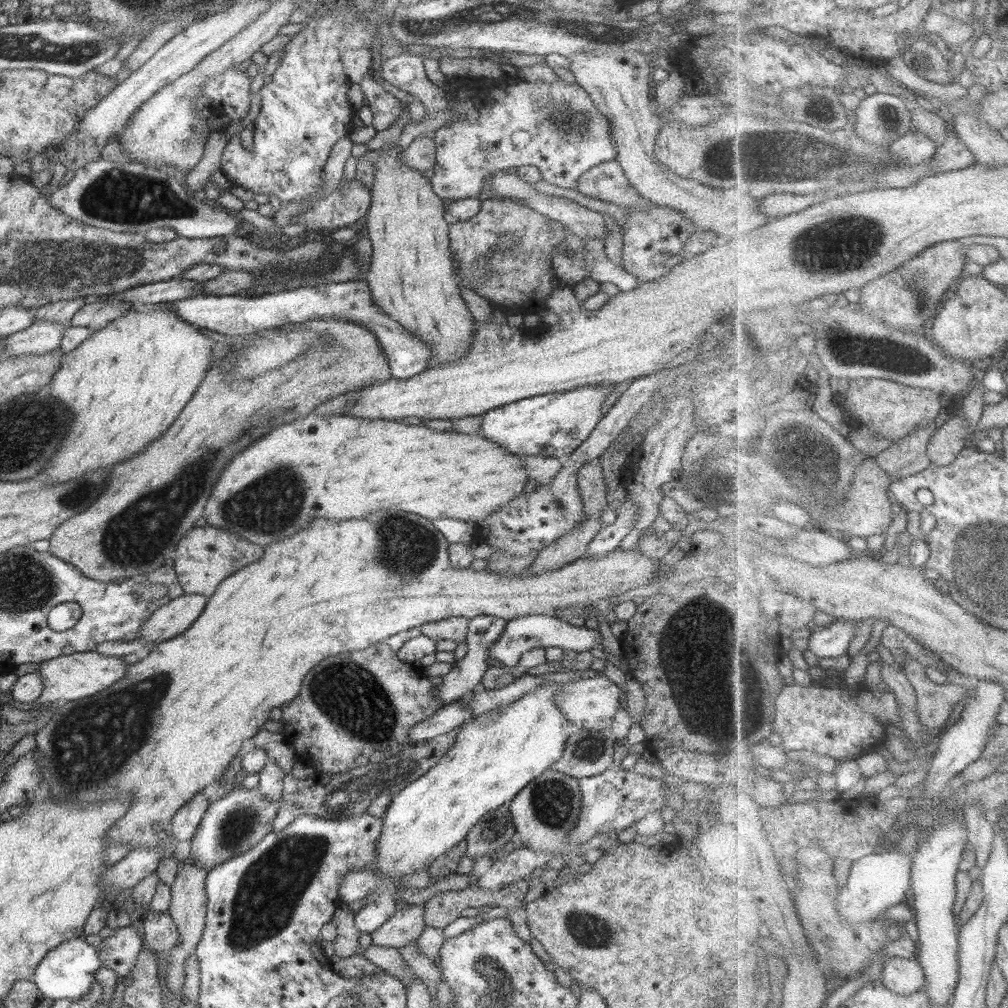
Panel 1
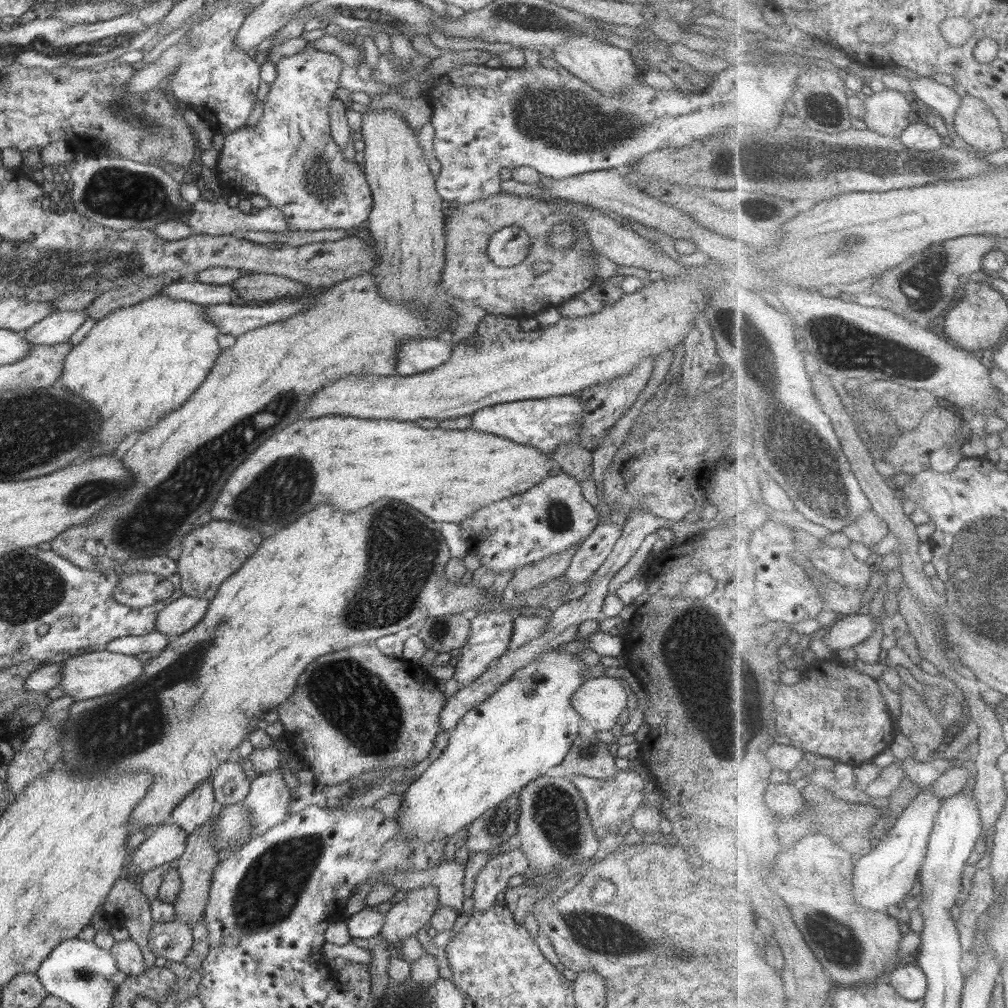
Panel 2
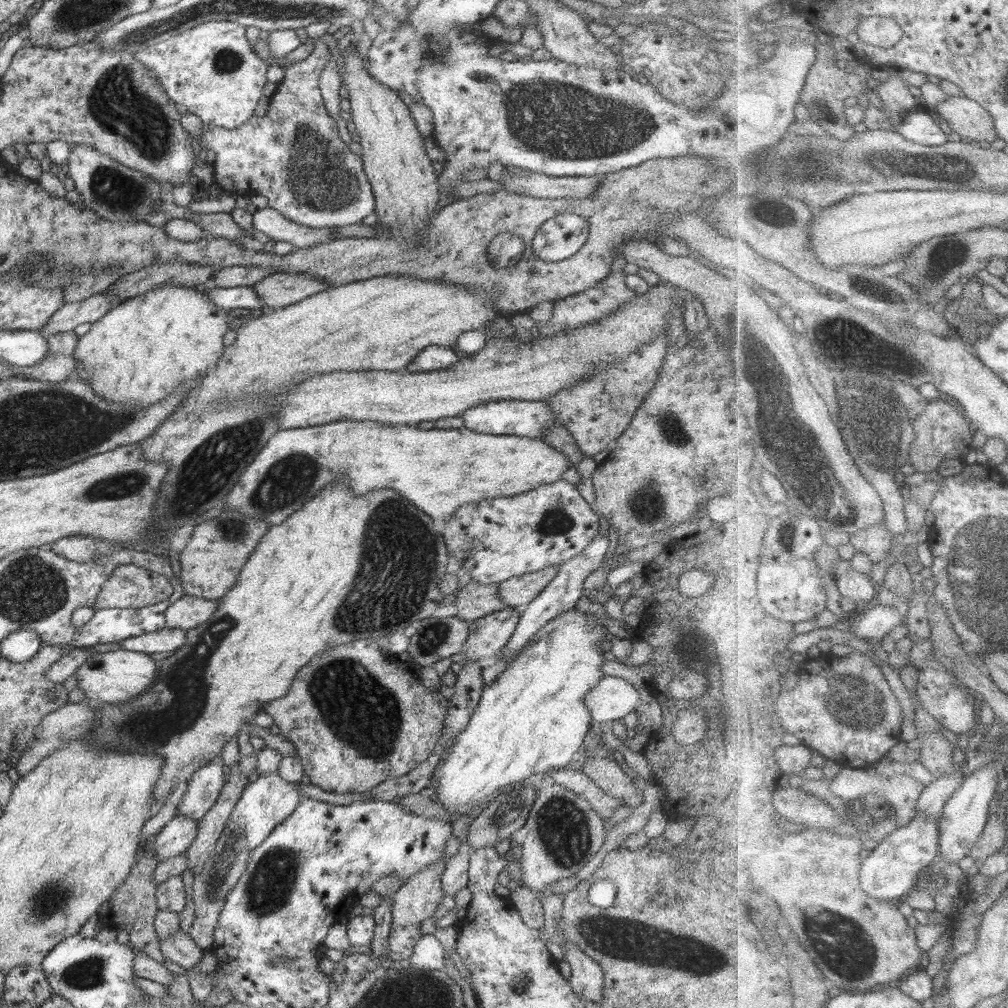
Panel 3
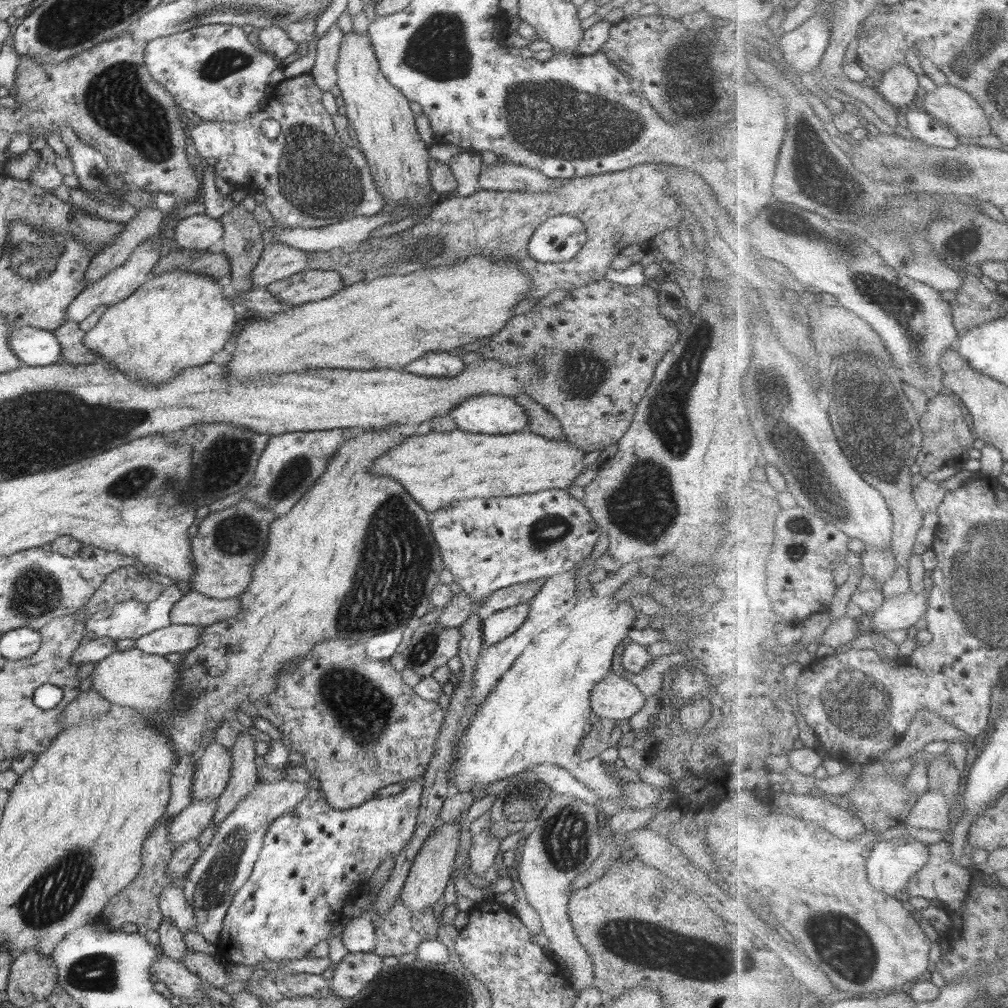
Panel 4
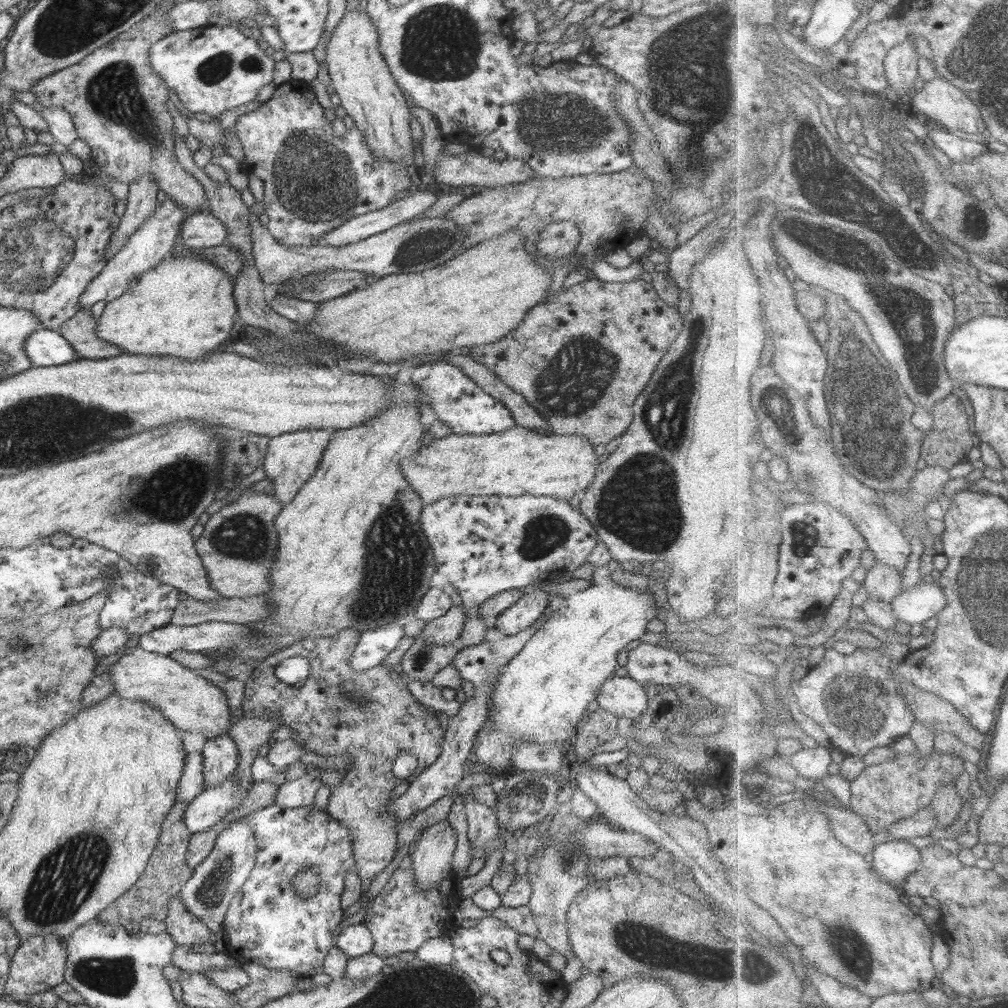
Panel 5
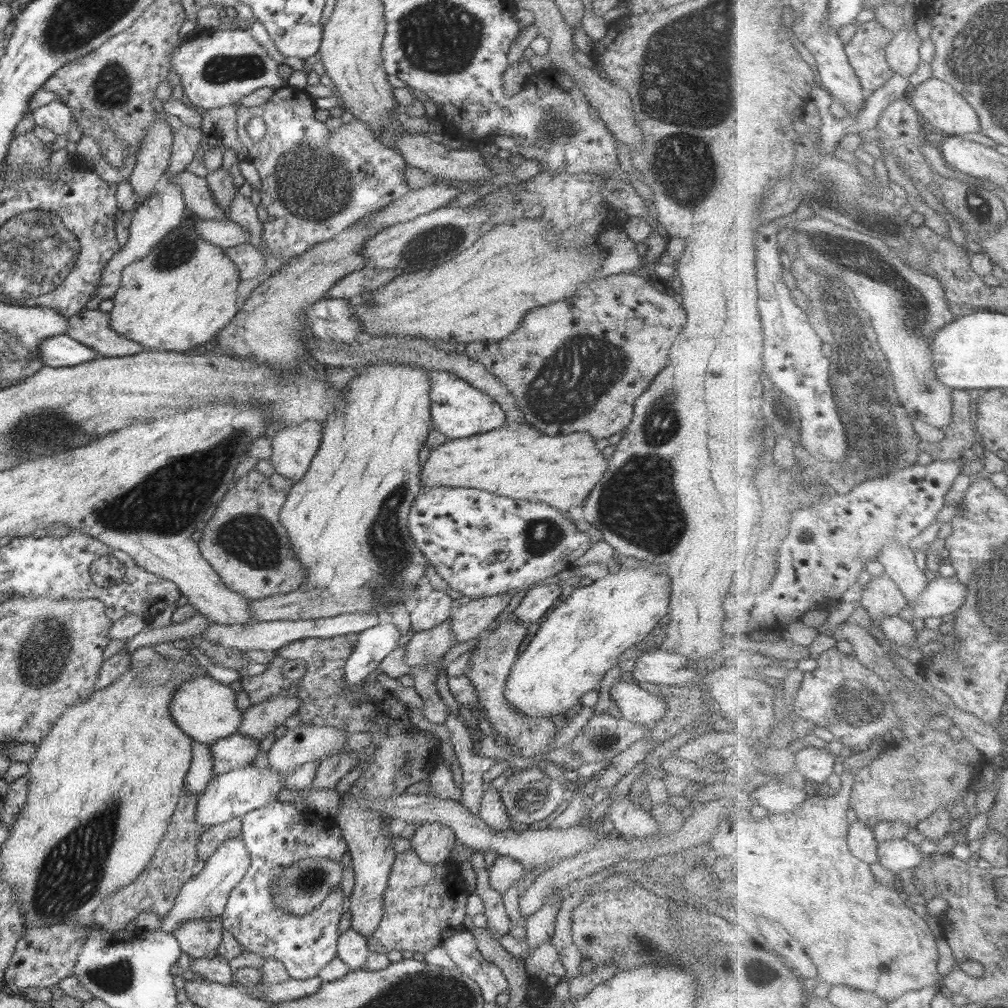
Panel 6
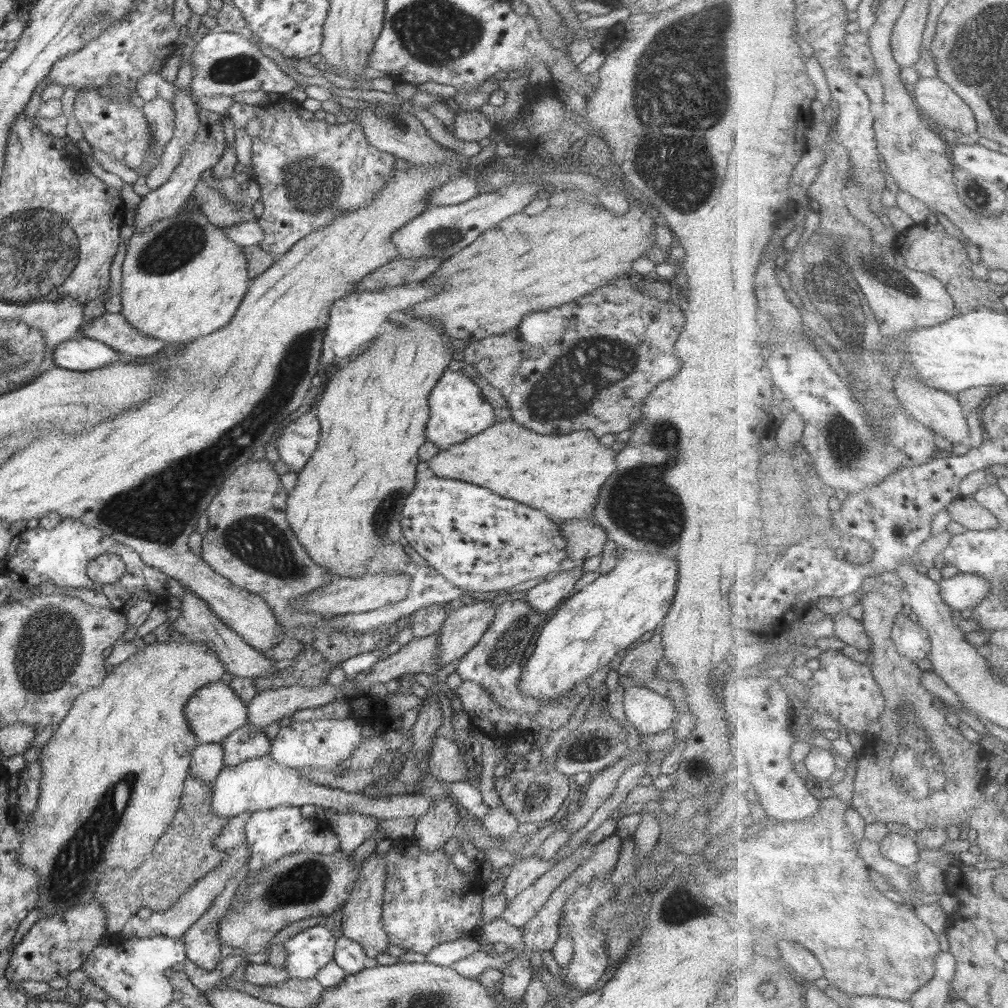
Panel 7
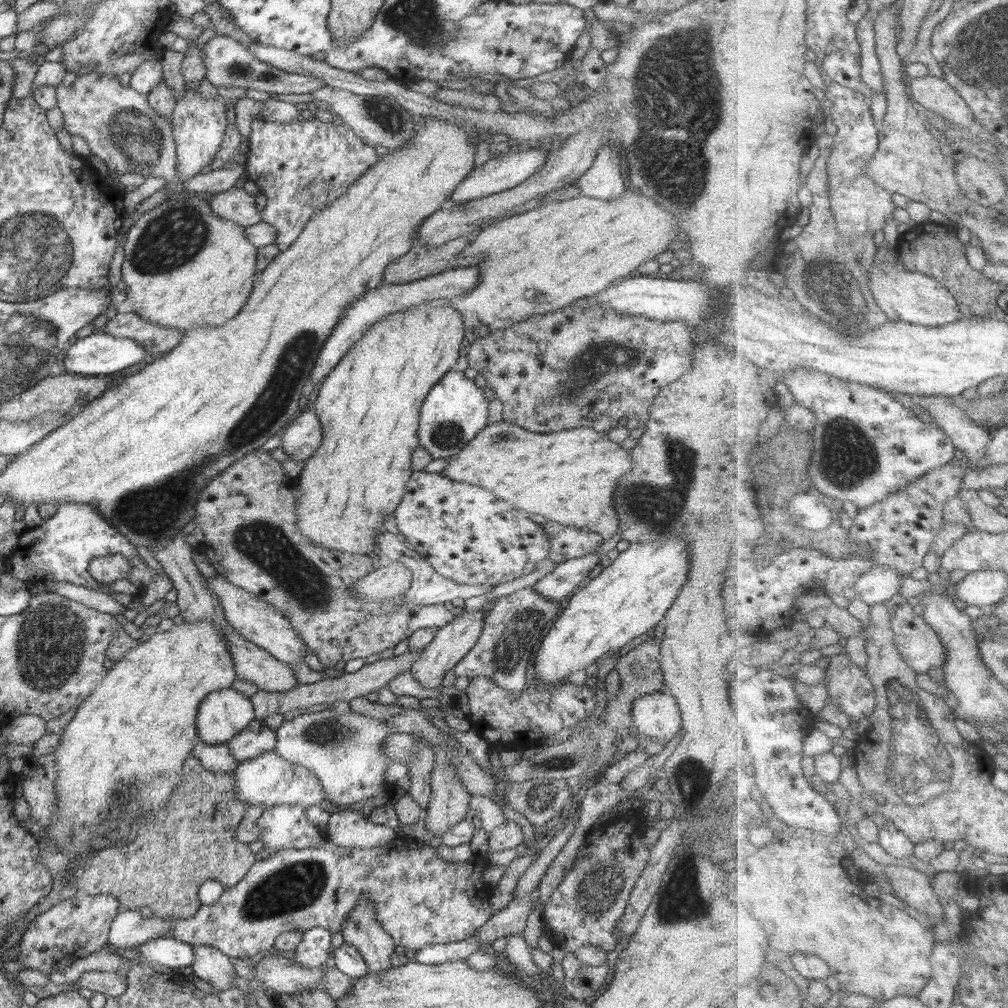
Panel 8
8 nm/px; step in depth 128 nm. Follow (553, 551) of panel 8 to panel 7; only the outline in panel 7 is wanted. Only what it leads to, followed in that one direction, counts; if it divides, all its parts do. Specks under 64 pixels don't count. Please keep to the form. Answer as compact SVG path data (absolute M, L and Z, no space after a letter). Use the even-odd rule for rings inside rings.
M588 520L560 521L560 532L568 542L566 543L568 558L577 563L602 553L608 540L606 531Z

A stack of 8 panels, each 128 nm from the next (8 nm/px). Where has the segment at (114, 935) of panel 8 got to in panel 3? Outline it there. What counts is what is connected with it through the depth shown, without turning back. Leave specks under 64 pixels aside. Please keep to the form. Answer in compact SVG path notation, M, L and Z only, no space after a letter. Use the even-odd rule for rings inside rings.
M276 771L264 773L256 782L247 786L234 806L231 816L225 823L224 831L218 837L214 856L207 859L204 867L194 876L192 884L190 896L194 902L195 918L189 936L202 950L210 950L214 942L213 934L228 890L238 882L251 853L256 851L266 837L299 806L302 799L300 788L300 783L287 782L278 776Z

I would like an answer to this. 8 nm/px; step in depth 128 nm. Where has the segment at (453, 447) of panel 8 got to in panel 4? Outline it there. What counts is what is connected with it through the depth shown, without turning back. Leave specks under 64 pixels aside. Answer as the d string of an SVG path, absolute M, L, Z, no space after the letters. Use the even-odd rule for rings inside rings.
M455 351L430 352L424 355L410 362L402 371L424 377L454 378L464 370L464 362ZM482 393L450 410L458 429L473 434L510 434L528 430L528 414L512 397Z

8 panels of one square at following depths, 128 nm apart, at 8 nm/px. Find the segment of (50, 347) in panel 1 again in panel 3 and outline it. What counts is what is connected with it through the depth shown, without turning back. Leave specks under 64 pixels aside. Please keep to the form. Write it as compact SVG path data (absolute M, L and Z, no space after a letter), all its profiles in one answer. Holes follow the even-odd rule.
M110 287L97 292L88 300L65 303L50 319L48 325L40 330L42 337L48 339L56 334L72 332L77 326L96 323L106 315L118 301Z

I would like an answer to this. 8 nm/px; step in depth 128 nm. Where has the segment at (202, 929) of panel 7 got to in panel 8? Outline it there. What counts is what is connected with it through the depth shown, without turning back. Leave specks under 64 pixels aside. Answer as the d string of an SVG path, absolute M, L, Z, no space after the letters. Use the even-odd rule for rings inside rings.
M212 946L192 947L194 947L194 962L191 967L196 977L208 982L217 991L228 990L235 986L236 971L231 957Z

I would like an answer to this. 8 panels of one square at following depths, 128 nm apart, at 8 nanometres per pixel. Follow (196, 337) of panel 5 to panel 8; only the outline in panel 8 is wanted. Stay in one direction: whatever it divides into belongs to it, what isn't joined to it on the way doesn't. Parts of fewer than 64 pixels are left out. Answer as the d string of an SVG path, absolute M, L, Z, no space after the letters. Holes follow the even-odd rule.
M186 191L170 197L138 217L126 232L121 278L134 314L165 328L187 332L193 328L219 328L240 313L258 279L257 246L246 237L244 227L216 216L206 198Z

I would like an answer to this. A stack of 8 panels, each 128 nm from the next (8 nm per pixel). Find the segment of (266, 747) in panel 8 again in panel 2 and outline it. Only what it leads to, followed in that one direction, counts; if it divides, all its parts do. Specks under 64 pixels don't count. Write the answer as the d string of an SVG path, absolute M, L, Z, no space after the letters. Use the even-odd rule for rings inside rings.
M210 778L182 799L171 814L175 824L189 835L206 824L214 816L216 809L217 800Z

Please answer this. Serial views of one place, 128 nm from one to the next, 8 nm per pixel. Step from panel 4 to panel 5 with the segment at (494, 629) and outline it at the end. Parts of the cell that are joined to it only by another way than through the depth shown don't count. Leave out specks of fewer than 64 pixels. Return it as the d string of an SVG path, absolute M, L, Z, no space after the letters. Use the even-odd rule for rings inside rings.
M536 590L522 595L508 610L497 616L495 628L514 636L532 626L548 606L548 592Z

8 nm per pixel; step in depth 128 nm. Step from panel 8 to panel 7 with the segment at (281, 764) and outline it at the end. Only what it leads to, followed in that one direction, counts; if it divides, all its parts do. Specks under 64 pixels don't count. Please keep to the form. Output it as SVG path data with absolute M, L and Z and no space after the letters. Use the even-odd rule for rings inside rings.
M268 754L244 761L236 766L224 766L213 780L211 797L212 813L219 818L232 818L250 812L273 810L279 807L302 807L314 805L328 813L356 813L372 816L378 820L394 818L417 818L419 820L430 808L430 798L423 795L368 797L362 793L348 793L309 782L300 769L283 767Z

